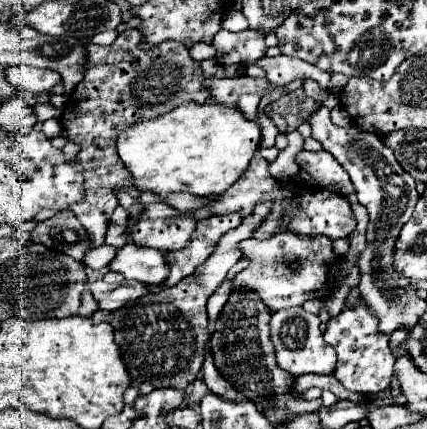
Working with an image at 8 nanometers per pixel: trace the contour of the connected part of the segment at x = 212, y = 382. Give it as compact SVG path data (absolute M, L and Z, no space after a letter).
M206 341L206 347L204 347L204 363L202 363L202 379L204 383L208 385L208 389L216 395L222 395L230 401L236 401L238 399L238 393L232 389L232 385L216 371L214 367L214 359L212 359L212 351L210 351L210 341Z

